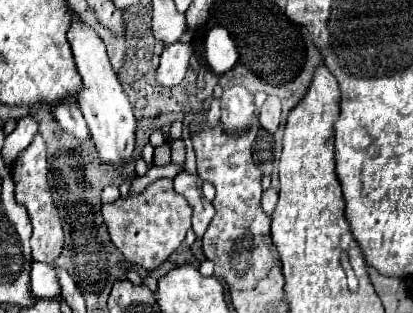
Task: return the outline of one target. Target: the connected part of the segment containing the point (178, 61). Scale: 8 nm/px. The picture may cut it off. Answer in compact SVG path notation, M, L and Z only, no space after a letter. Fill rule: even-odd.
M174 43L160 55L160 67L156 71L156 79L164 87L180 85L186 71L188 71L188 59L190 59L192 47L186 43Z

